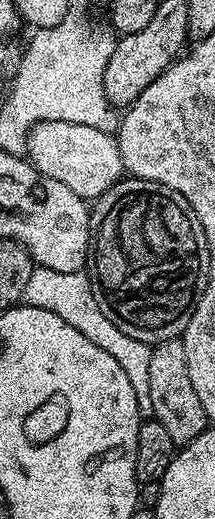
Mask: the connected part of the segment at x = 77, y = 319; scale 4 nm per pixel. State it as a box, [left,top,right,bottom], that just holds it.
[23,267,153,417]

